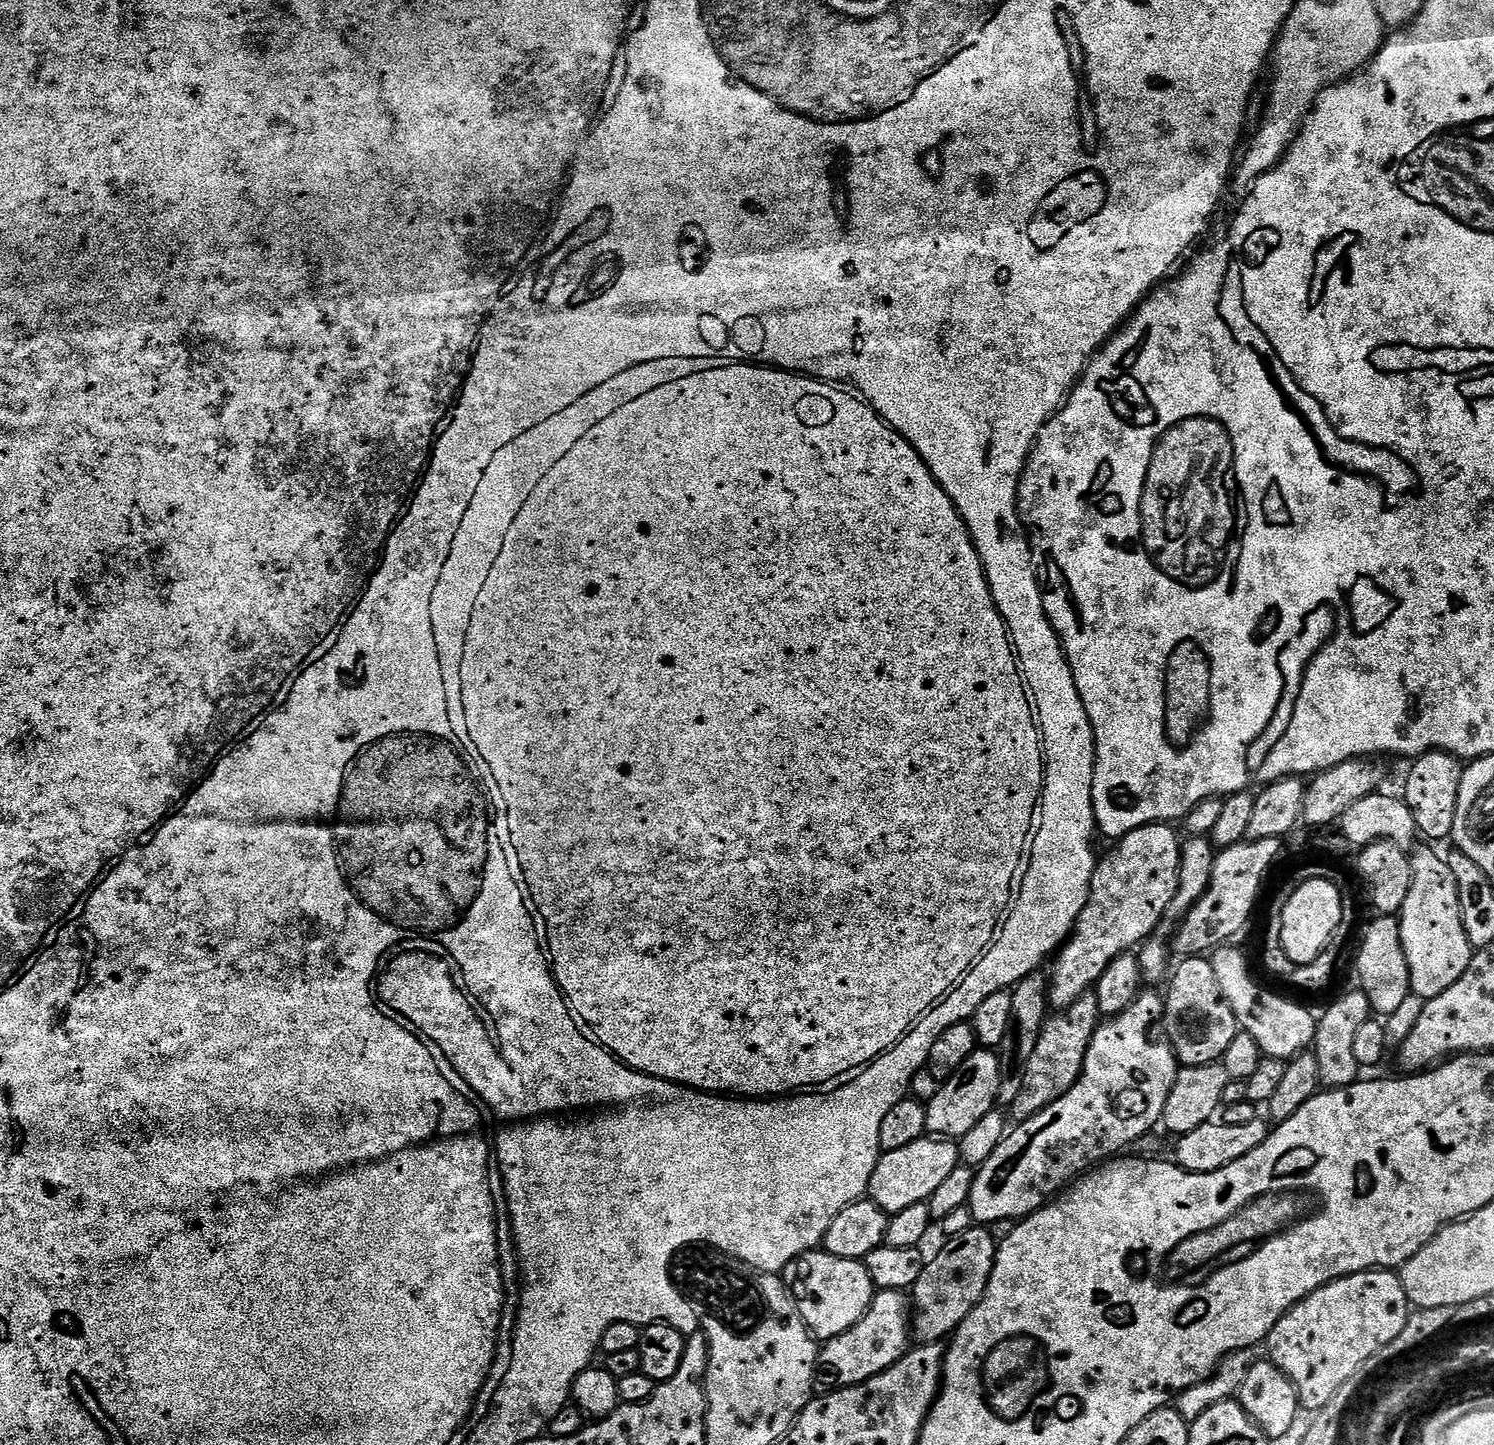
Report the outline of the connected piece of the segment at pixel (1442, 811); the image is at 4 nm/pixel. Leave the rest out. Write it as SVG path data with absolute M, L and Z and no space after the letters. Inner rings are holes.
M1427 752L1424 756L1415 757L1411 761L1412 769L1404 780L1402 798L1410 806L1410 814L1414 814L1417 833L1424 836L1425 841L1445 840L1451 837L1454 830L1454 814L1458 810L1458 786L1462 786L1462 774L1465 765L1459 756L1451 756L1449 752Z

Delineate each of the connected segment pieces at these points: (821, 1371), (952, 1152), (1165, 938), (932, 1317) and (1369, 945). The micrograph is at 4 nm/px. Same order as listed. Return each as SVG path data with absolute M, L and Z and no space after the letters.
M877 1291L868 1312L850 1330L838 1334L819 1349L816 1378L824 1390L849 1388L894 1366L909 1351L910 1300L904 1292Z
M925 1138L910 1142L910 1146L902 1146L902 1150L890 1150L881 1155L870 1178L868 1196L889 1217L897 1216L909 1206L927 1202L934 1190L938 1190L943 1180L961 1164L960 1149L951 1139Z
M1189 835L1181 843L1180 870L1179 870L1179 890L1178 894L1167 906L1163 923L1158 927L1152 935L1146 940L1139 949L1138 959L1140 961L1140 975L1143 983L1148 986L1156 986L1160 979L1167 977L1170 972L1170 964L1168 968L1168 952L1170 956L1170 939L1172 936L1171 926L1179 925L1184 919L1186 913L1191 910L1194 905L1204 897L1206 890L1209 888L1210 878L1213 876L1213 862L1215 860L1215 847L1211 839L1205 836Z
M973 1226L951 1237L947 1243L944 1256L936 1256L933 1260L931 1257L925 1263L915 1288L910 1292L914 1301L914 1336L925 1344L947 1341L970 1310L980 1304L996 1261L998 1242L987 1227Z
M1377 915L1376 921L1364 932L1364 941L1360 944L1360 953L1356 956L1356 972L1360 975L1359 991L1366 994L1373 1013L1377 1017L1387 1018L1406 1002L1411 993L1408 959L1402 946L1400 922L1396 916Z

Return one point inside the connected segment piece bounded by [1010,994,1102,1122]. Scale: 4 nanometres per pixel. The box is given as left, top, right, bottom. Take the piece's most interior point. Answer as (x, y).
(1058, 1060)

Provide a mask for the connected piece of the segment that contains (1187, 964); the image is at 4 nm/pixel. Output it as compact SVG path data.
M1190 956L1179 963L1171 973L1172 985L1166 991L1166 1019L1162 1027L1168 1035L1167 1043L1185 1068L1217 1063L1226 1054L1226 1046L1236 1037L1236 1015L1218 986L1211 959Z

